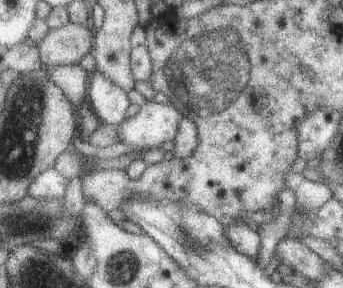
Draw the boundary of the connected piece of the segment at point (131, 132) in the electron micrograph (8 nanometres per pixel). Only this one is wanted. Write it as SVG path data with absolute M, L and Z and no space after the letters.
M155 100L148 105L144 104L144 109L133 117L126 119L119 127L121 145L128 145L131 149L156 149L162 147L168 141L176 141L185 117L174 104L163 104Z

